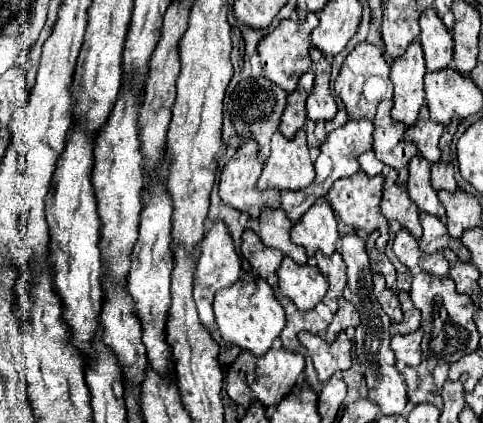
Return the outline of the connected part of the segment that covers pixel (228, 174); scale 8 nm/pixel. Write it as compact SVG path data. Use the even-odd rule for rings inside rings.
M251 140L245 142L243 148L239 148L239 152L235 152L235 156L223 166L223 172L219 176L219 198L231 208L237 208L239 212L247 212L251 218L257 218L263 206L271 206L271 208L281 206L277 190L259 190L257 188L257 180L263 170L257 150L259 150L259 146L255 142L251 142Z

